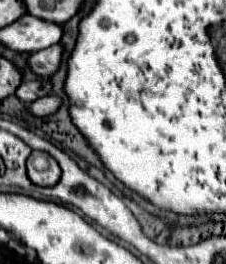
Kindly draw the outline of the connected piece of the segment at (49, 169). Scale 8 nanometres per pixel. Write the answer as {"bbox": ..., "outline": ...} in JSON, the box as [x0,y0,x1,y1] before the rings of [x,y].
{"bbox":[26,151,60,187],"outline":[[[32,151],[26,163],[26,169],[28,169],[30,181],[40,187],[52,187],[60,179],[58,163],[44,151]]]}

